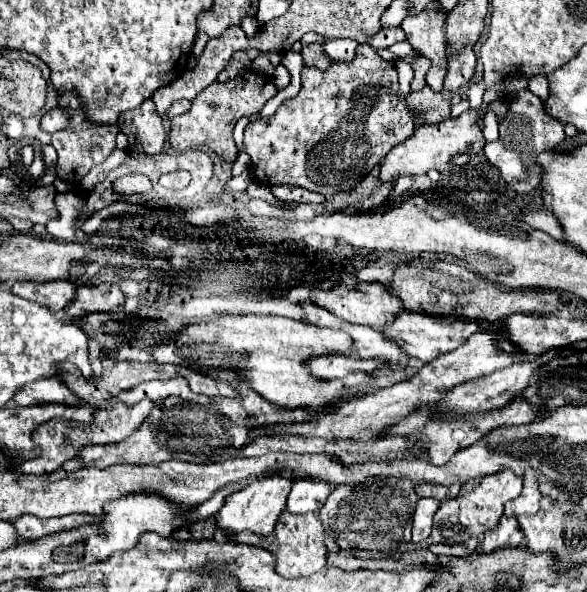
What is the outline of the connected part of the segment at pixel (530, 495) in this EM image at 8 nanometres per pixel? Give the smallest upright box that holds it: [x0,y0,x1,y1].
[509,470,541,516]

